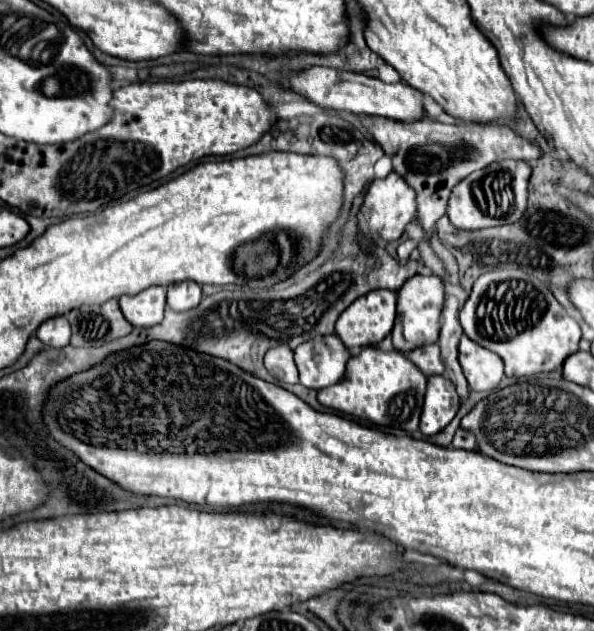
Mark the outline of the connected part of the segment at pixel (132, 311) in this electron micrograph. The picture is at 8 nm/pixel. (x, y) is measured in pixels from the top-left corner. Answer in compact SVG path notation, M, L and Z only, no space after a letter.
M148 287L138 295L122 295L120 309L134 327L152 327L162 321L166 307L166 287Z

